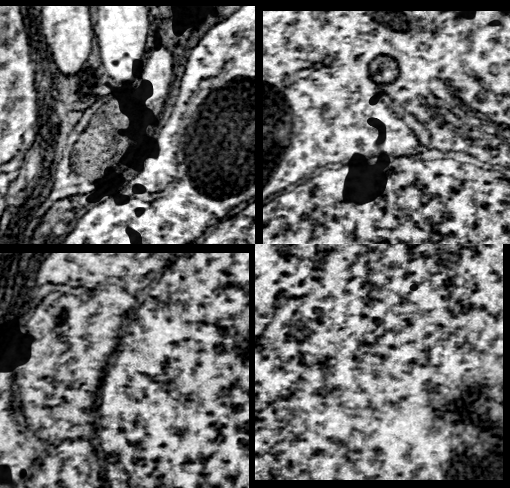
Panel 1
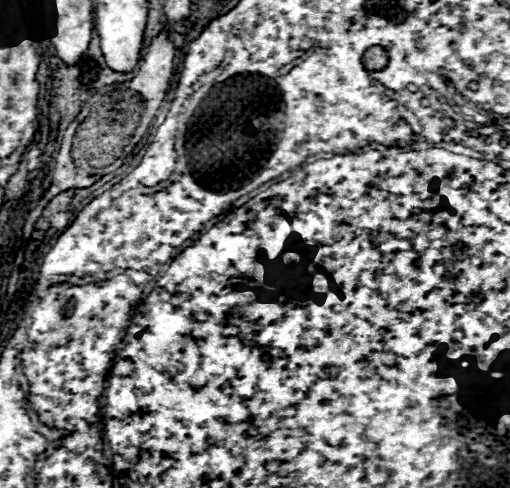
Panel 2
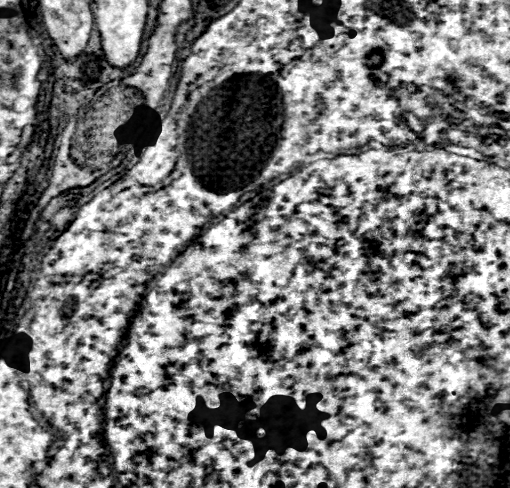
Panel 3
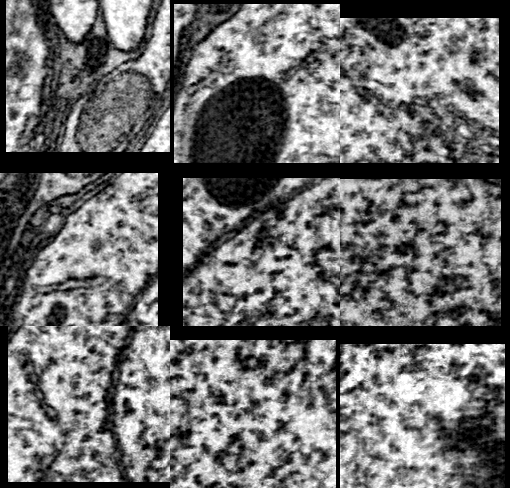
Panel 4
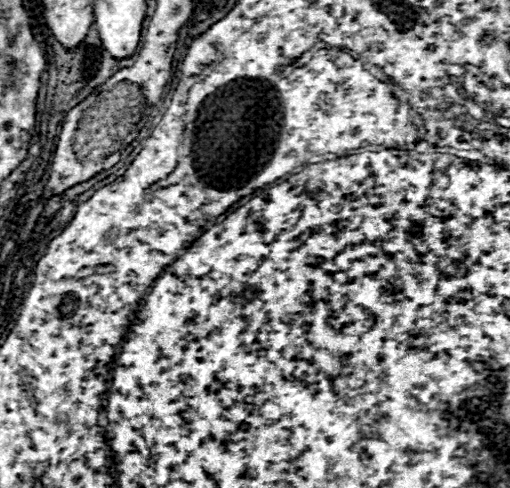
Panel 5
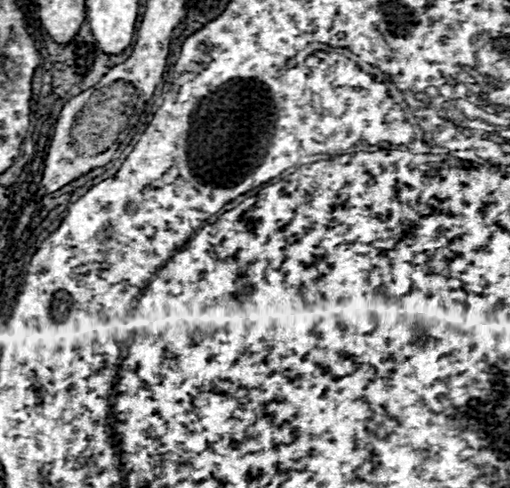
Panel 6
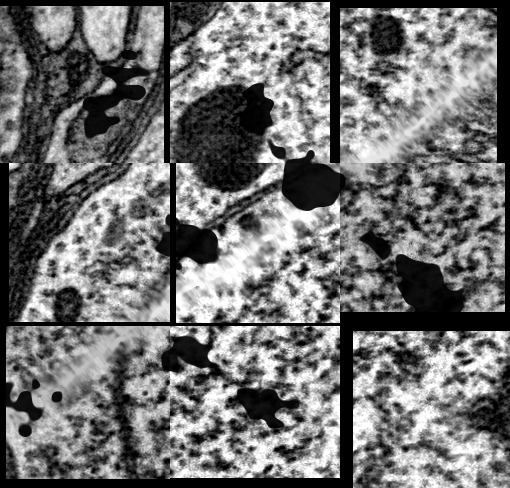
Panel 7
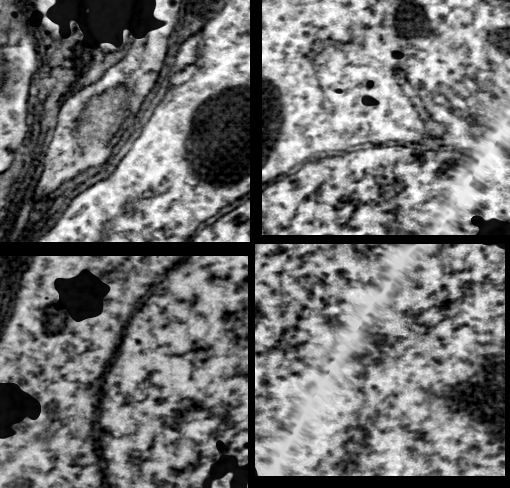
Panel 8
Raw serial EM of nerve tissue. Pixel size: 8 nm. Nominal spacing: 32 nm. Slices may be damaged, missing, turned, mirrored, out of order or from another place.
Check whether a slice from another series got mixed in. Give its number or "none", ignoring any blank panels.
none

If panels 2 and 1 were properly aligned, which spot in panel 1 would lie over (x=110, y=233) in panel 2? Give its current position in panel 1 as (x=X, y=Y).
(x=110, y=239)

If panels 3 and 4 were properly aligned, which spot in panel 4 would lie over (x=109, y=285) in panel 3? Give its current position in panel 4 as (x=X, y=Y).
(x=97, y=294)

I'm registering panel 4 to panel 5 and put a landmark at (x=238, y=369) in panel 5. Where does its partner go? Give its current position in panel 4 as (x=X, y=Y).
(x=233, y=383)

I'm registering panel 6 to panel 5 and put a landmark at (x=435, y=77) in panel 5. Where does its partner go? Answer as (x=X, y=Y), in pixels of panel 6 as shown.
(x=428, y=77)

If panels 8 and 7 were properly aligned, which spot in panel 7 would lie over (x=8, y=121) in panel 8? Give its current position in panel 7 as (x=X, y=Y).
(x=3, y=129)

